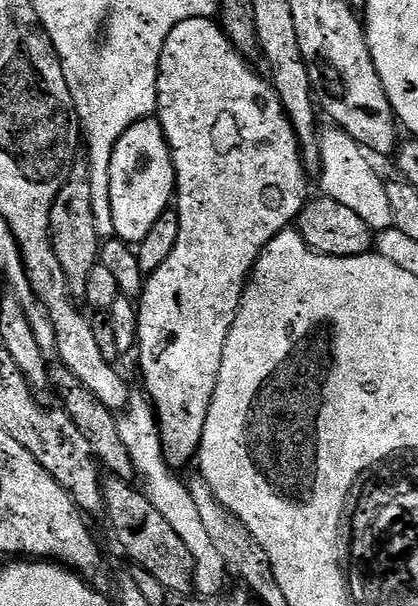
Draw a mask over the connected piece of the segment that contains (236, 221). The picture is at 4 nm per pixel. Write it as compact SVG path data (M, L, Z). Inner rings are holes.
M195 16L190 18L186 22L178 22L178 26L174 26L174 30L170 30L170 38L166 38L166 42L162 46L162 58L160 59L160 73L158 74L158 102L156 103L155 115L160 121L162 130L164 131L164 137L166 142L170 146L170 154L172 155L172 161L174 162L174 170L176 171L176 195L174 197L174 211L178 214L180 219L180 229L178 230L178 243L174 246L174 250L170 254L170 258L166 258L166 262L162 262L162 266L158 266L158 270L154 270L152 275L147 277L144 282L144 293L140 296L138 301L138 334L136 339L138 341L138 353L140 352L140 370L144 374L144 386L148 390L146 391L147 399L150 401L152 408L156 414L156 423L158 425L158 431L160 434L160 447L164 449L164 463L168 465L172 470L179 470L178 468L184 468L188 463L197 459L200 451L200 443L202 442L202 434L208 431L208 415L210 414L210 402L214 398L214 390L218 386L218 374L222 370L222 350L226 350L226 338L230 334L230 326L234 326L234 318L238 314L238 306L240 305L240 299L244 296L244 285L247 284L249 276L252 275L252 267L256 264L257 258L262 254L262 250L266 247L277 234L284 231L285 228L289 227L299 217L300 212L305 206L306 201L309 199L310 193L308 193L308 180L309 177L306 175L306 169L304 167L303 159L300 155L300 143L296 137L296 131L294 126L290 122L290 118L284 112L282 102L278 98L275 88L272 87L271 83L267 79L264 80L247 64L245 53L239 52L228 41L228 36L224 33L223 27L215 19L206 16Z

